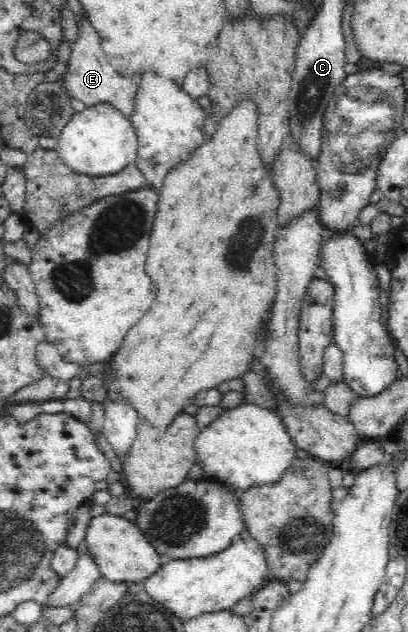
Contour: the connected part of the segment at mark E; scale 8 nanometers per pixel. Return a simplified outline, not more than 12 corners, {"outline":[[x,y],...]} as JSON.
{"outline":[[90,22],[60,79],[86,108],[130,119],[141,75],[117,72]]}

